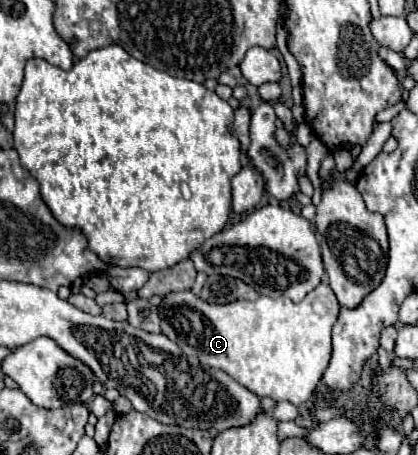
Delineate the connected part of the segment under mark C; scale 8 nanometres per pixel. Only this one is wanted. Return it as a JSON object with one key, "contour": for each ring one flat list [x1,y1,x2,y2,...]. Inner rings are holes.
{"contour":[[324,279,300,303,292,303,288,297,258,297,256,301,206,305,192,291,180,291,166,295,158,311,164,335,182,345,186,355,198,357,202,365,226,371,258,397,266,395,274,401,302,405,312,399,330,363,330,331,338,319,340,305]]}

